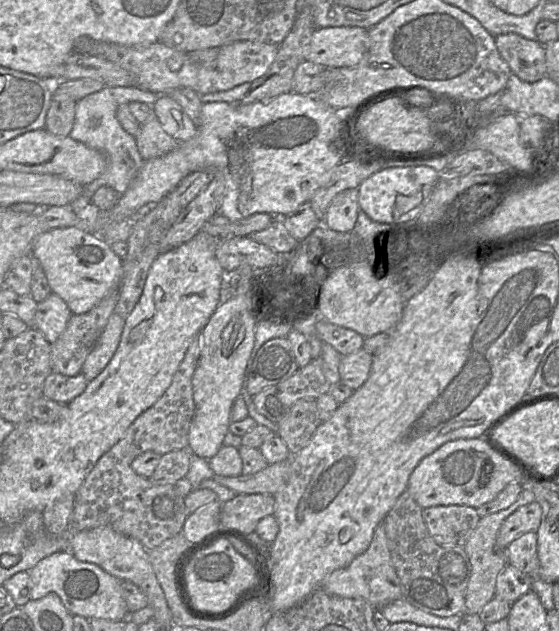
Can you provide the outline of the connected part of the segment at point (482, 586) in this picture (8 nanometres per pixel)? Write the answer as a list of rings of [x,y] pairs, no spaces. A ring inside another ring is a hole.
[[[522,489],[518,499],[507,509],[481,517],[477,526],[470,534],[464,549],[471,564],[471,576],[465,595],[465,614],[479,614],[481,609],[496,596],[496,580],[507,563],[506,551],[497,547],[496,538],[504,520],[518,508],[535,501],[535,495],[530,489]]]

